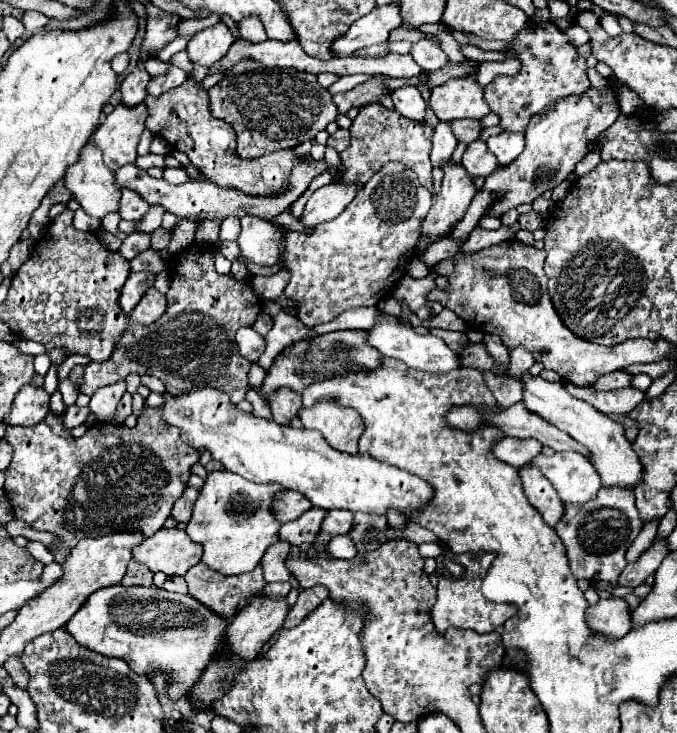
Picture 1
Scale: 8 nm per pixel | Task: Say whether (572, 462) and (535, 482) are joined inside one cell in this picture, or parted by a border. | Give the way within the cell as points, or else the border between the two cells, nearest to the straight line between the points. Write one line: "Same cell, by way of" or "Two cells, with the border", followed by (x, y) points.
Two cells, with the border (530, 464), (541, 470), (541, 473), (557, 490), (558, 496), (564, 503)

